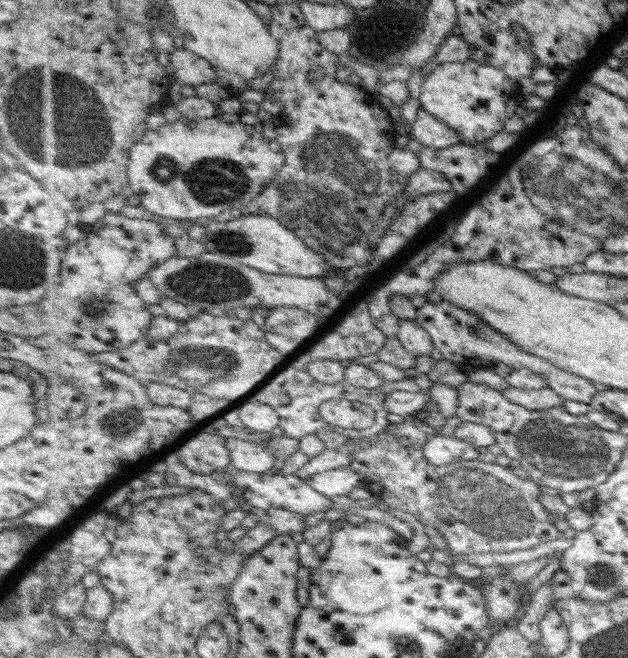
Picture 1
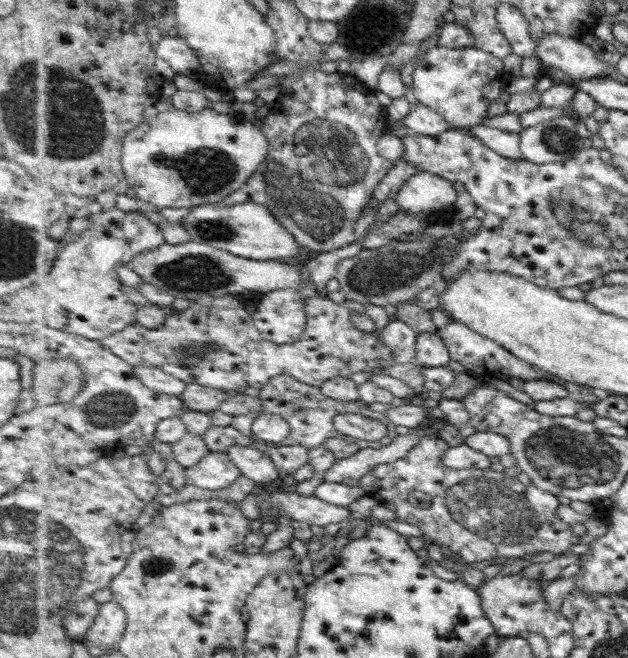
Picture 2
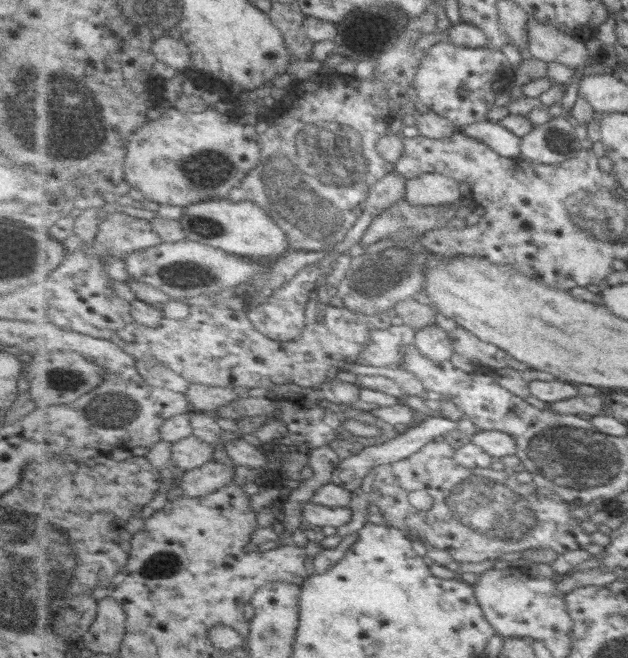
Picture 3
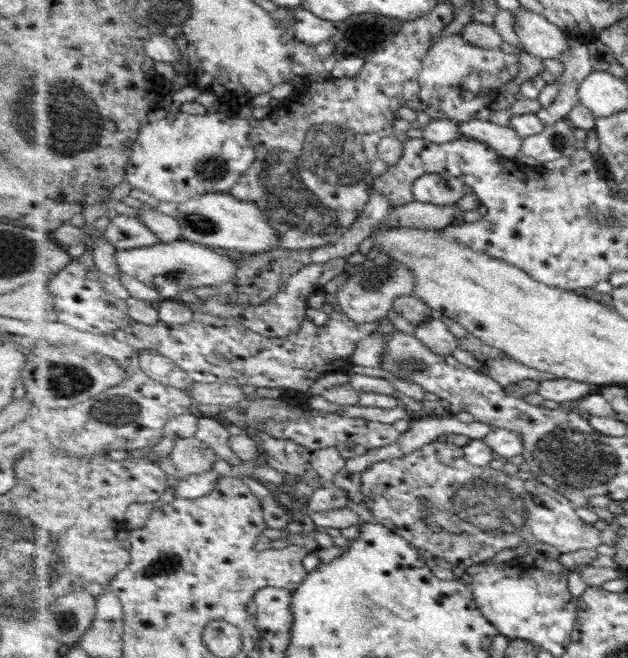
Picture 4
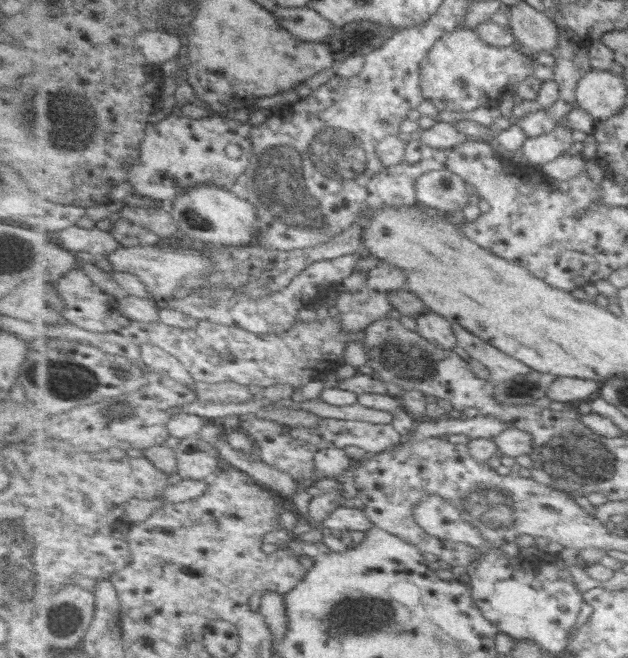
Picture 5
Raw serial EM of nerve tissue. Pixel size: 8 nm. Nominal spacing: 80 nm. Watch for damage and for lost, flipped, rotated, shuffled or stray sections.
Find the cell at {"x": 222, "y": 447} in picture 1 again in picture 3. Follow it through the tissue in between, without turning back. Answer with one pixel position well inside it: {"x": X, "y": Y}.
{"x": 214, "y": 476}

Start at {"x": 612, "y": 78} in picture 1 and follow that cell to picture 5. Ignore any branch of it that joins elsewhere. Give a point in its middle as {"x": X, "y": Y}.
{"x": 604, "y": 94}

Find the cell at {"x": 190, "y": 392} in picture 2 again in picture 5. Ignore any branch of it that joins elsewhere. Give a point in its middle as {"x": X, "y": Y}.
{"x": 228, "y": 392}

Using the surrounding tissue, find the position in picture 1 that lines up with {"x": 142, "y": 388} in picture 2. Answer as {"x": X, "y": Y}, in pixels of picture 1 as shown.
{"x": 153, "y": 401}

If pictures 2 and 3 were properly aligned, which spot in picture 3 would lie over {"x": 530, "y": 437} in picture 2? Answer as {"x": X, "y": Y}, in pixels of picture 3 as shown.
{"x": 530, "y": 437}

